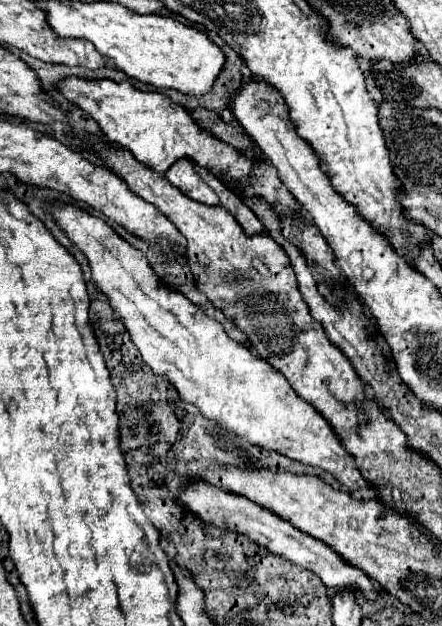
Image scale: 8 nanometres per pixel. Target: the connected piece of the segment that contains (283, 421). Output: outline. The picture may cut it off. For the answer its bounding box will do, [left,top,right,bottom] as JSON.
[53,206,369,490]

